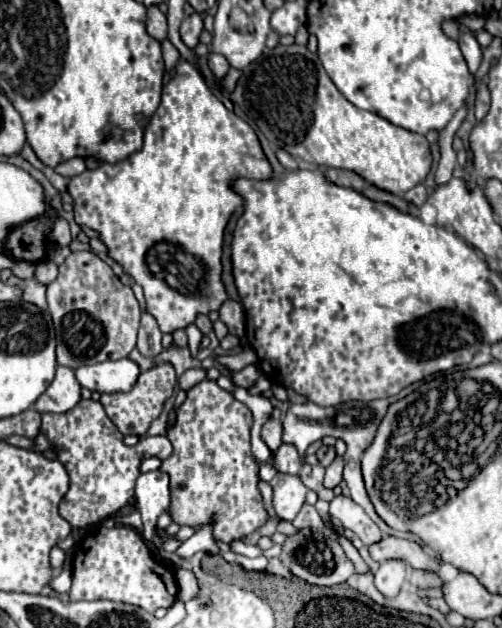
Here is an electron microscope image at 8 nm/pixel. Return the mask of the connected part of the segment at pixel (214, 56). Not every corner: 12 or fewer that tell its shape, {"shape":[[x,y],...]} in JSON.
{"shape":[[220,53],[208,55],[208,67],[218,81],[226,77],[230,63]]}

